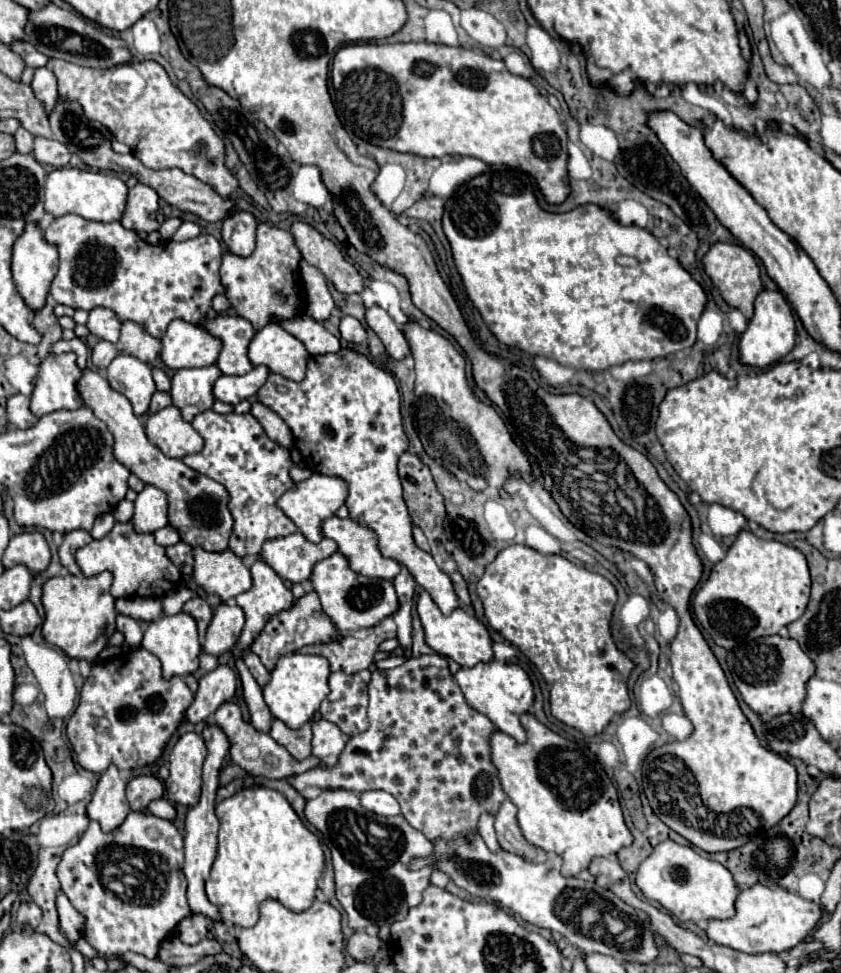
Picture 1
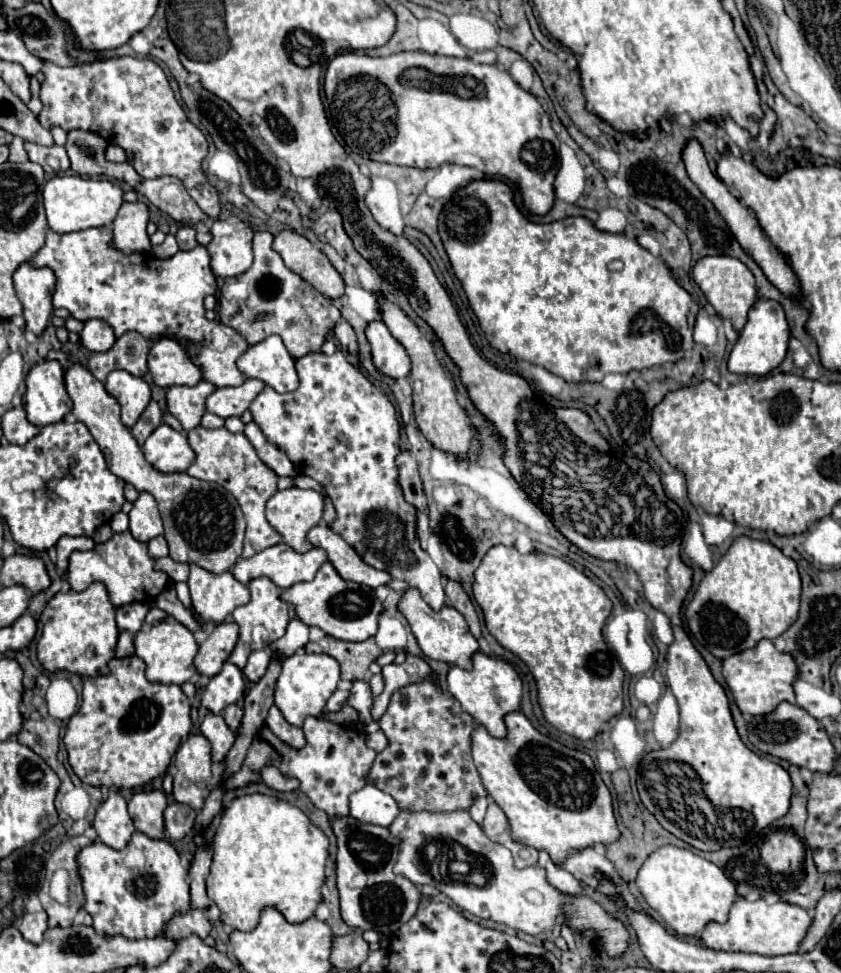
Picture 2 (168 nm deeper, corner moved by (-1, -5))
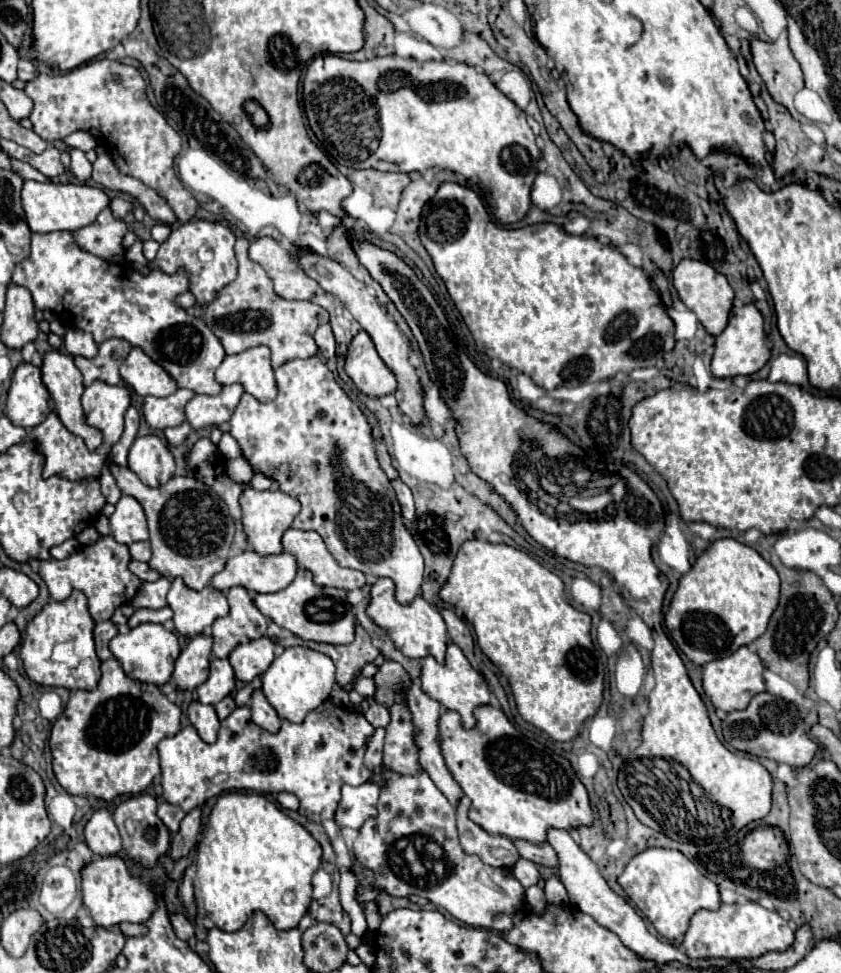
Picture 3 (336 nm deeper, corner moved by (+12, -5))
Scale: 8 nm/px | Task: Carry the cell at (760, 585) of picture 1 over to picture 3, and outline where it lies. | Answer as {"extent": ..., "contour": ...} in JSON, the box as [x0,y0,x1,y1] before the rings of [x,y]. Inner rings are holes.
{"extent":[665,538,779,666],"contour":[[[733,538],[715,540],[691,566],[687,574],[681,576],[679,588],[673,594],[671,606],[665,612],[665,626],[669,636],[679,646],[679,650],[697,666],[703,666],[711,660],[731,656],[737,648],[755,642],[767,628],[773,610],[779,600],[779,576],[775,568],[765,562],[757,550],[747,544],[741,544]]]}

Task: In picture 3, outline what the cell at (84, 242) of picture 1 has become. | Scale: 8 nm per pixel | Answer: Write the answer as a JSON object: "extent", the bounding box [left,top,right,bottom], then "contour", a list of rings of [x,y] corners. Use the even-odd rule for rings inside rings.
{"extent":[13,232,225,396],"contour":[[[35,232],[31,236],[31,254],[15,266],[13,284],[27,288],[39,310],[53,310],[63,326],[79,328],[93,334],[97,344],[109,338],[121,338],[127,340],[131,346],[141,348],[151,360],[163,366],[163,370],[167,370],[171,378],[175,378],[179,388],[187,388],[193,390],[195,394],[209,396],[221,392],[223,386],[215,382],[215,370],[225,358],[221,342],[215,338],[215,334],[205,326],[201,318],[189,316],[183,308],[175,306],[175,296],[187,292],[187,274],[183,270],[169,276],[153,268],[151,274],[143,276],[129,264],[109,264],[103,258],[83,252],[75,244],[71,232],[49,232],[49,234]]]}

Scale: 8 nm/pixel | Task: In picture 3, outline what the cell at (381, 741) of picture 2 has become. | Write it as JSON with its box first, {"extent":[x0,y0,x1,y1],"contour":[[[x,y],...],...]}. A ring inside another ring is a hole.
{"extent":[353,728,525,932],"contour":[[[377,728],[377,732],[367,742],[365,752],[365,766],[375,776],[381,772],[383,786],[379,794],[377,810],[379,814],[375,818],[369,818],[361,828],[353,842],[353,854],[359,860],[359,864],[375,874],[375,886],[387,892],[389,896],[423,896],[435,906],[447,910],[453,918],[471,924],[475,928],[487,928],[505,932],[513,928],[513,914],[525,904],[525,888],[519,884],[517,878],[507,878],[503,870],[495,866],[483,864],[477,856],[469,856],[461,850],[457,828],[455,828],[455,808],[447,802],[443,792],[431,782],[427,772],[419,772],[415,776],[401,776],[387,768],[383,768],[381,750],[383,750],[383,738],[385,728]]]}

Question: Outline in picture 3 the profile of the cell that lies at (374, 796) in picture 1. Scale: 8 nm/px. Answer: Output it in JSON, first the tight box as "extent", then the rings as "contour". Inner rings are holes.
{"extent":[159,700,379,830],"contour":[[[327,700],[311,710],[303,724],[283,720],[281,730],[271,734],[251,720],[247,706],[239,706],[221,722],[215,744],[205,744],[189,724],[177,736],[159,744],[163,798],[189,812],[227,790],[291,792],[299,798],[299,814],[307,820],[319,824],[335,816],[339,826],[359,830],[367,818],[377,814],[379,786],[369,780],[371,774],[363,764],[367,738],[375,734],[375,728],[361,712],[355,710],[353,714],[341,708]]]}

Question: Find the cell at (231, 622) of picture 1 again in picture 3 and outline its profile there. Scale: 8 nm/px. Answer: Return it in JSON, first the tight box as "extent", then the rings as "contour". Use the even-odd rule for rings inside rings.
{"extent":[173,634,213,690],"contour":[[[199,634],[189,640],[185,650],[179,654],[173,670],[173,680],[179,690],[195,690],[209,676],[213,638]]]}

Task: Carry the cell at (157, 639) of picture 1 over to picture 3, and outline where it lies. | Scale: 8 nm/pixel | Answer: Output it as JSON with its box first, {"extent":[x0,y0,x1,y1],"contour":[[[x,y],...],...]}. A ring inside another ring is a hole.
{"extent":[109,624,181,686],"contour":[[[139,624],[133,630],[121,632],[109,642],[109,650],[121,662],[123,672],[129,678],[139,682],[151,682],[155,686],[163,686],[171,678],[175,660],[181,652],[177,636],[171,630],[163,628],[161,624]]]}

